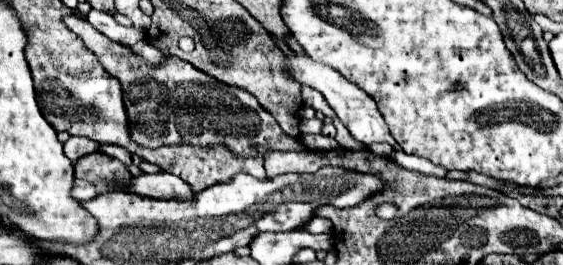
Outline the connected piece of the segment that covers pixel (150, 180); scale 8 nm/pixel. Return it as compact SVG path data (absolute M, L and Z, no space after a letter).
M160 171L154 175L140 175L134 177L130 191L136 191L140 195L150 195L154 199L180 199L180 201L188 201L194 197L194 191L190 189L190 185L186 185L186 181L182 181L180 177L174 177L172 173Z

